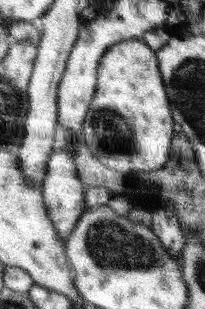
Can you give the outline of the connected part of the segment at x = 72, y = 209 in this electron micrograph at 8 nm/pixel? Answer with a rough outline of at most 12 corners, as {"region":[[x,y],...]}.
{"region":[[50,154],[42,182],[48,215],[65,243],[85,210],[72,156]]}

